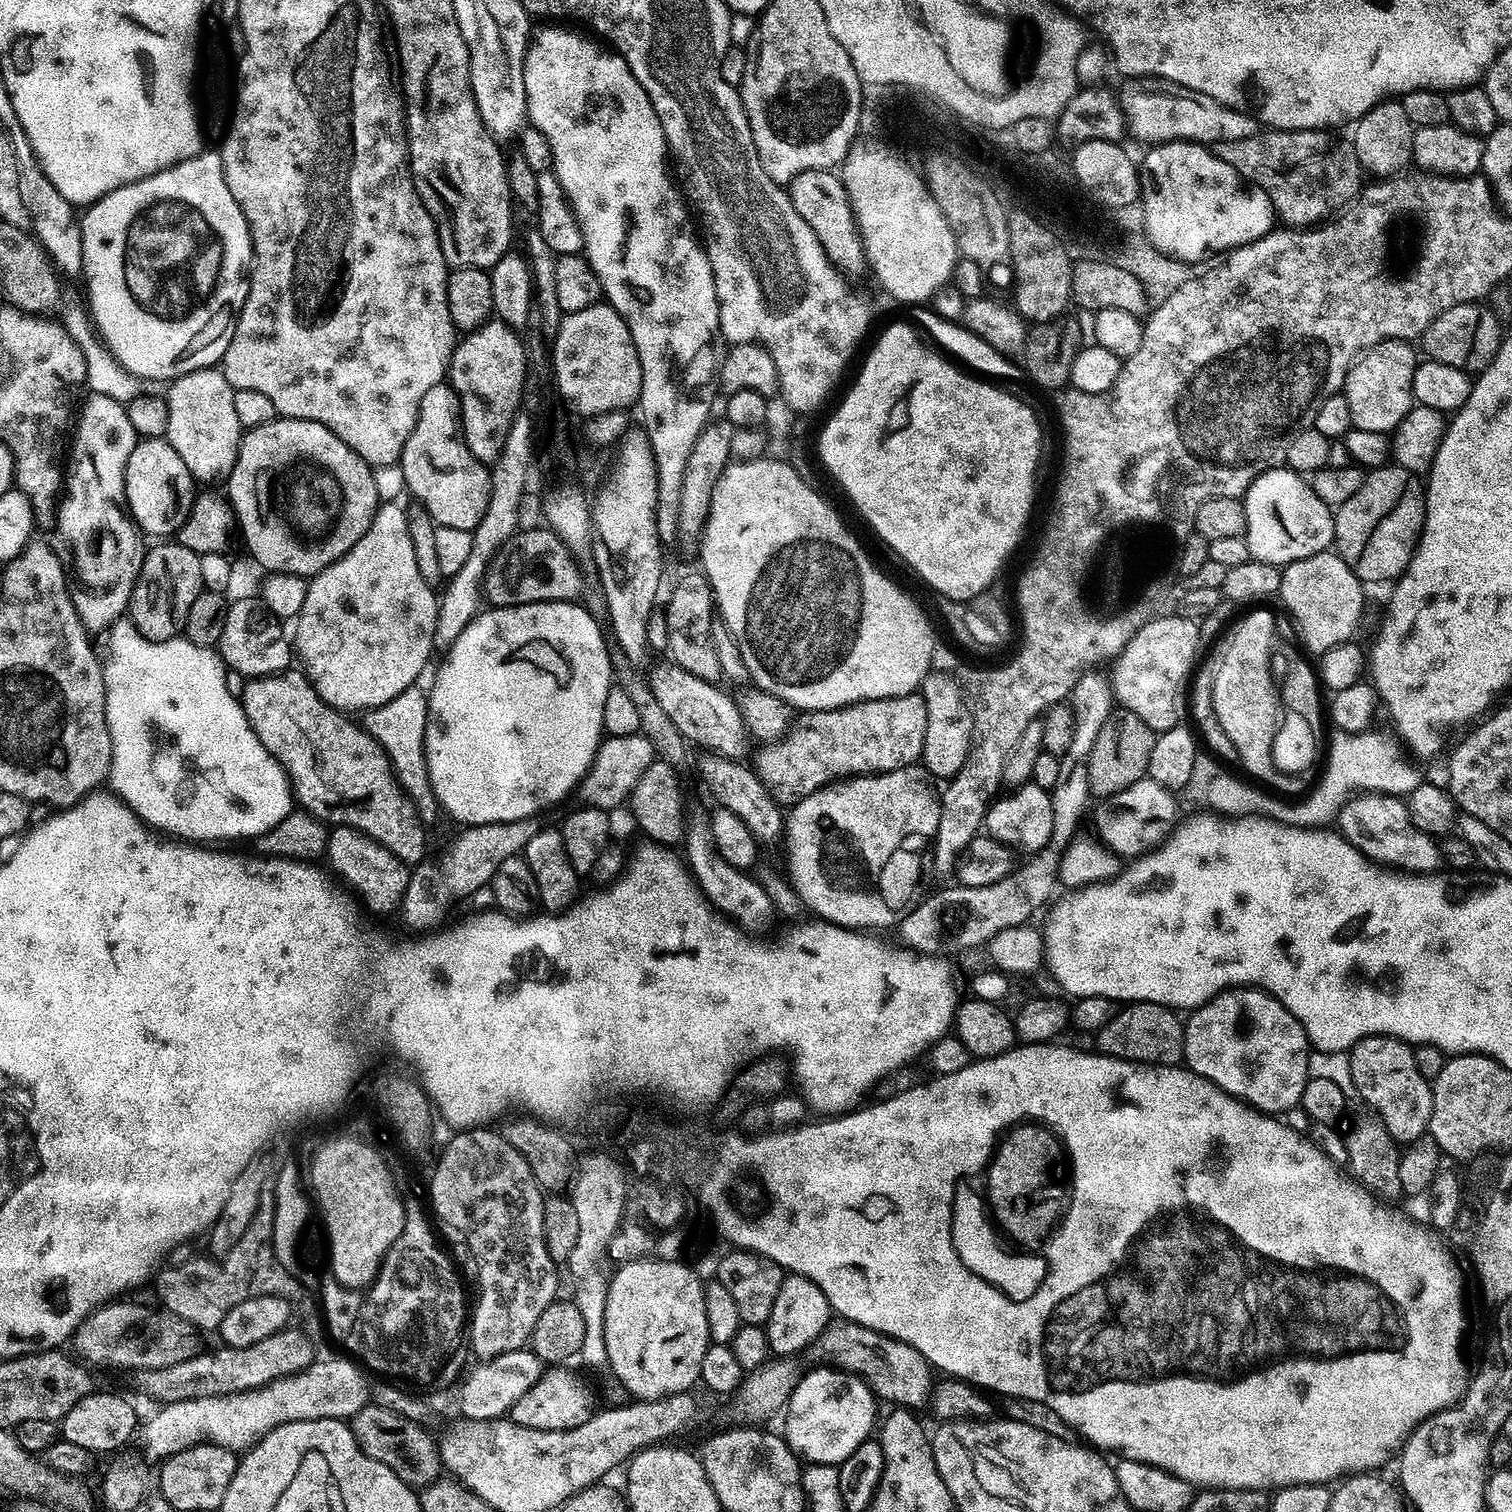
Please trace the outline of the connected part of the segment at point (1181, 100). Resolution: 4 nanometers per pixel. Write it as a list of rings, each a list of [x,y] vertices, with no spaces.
[[[1132,78],[1121,86],[1118,91],[1118,103],[1123,113],[1123,123],[1126,132],[1134,139],[1141,140],[1144,146],[1169,144],[1172,140],[1191,140],[1193,144],[1212,146],[1223,140],[1237,140],[1254,136],[1258,131],[1258,125],[1251,116],[1245,116],[1243,112],[1235,112],[1222,102],[1210,98],[1206,94],[1194,94],[1186,86],[1178,86],[1169,80],[1159,78]]]

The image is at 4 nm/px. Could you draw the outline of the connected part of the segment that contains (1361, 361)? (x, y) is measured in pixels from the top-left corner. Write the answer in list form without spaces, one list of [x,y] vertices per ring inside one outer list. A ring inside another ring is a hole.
[[[1383,340],[1367,349],[1348,369],[1342,395],[1350,406],[1353,428],[1391,433],[1414,407],[1412,383],[1418,363],[1413,345],[1407,340]]]

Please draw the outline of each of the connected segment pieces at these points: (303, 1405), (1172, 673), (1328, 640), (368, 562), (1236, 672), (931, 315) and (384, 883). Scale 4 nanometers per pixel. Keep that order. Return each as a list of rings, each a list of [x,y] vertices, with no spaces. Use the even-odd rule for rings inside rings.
[[[333,1358],[328,1362],[313,1362],[309,1368],[303,1368],[301,1372],[295,1372],[292,1376],[282,1376],[266,1386],[245,1392],[165,1404],[159,1409],[160,1413],[144,1428],[144,1436],[148,1439],[147,1455],[157,1456],[157,1461],[163,1462],[169,1456],[182,1450],[190,1450],[190,1446],[199,1444],[217,1444],[240,1454],[257,1444],[266,1434],[270,1434],[270,1430],[286,1422],[306,1422],[322,1418],[347,1421],[354,1414],[358,1414],[358,1410],[362,1410],[370,1398],[366,1384],[364,1388],[363,1374],[351,1364],[351,1359],[348,1360]]]
[[[1183,614],[1177,616],[1157,615],[1155,620],[1142,626],[1130,638],[1130,642],[1120,651],[1120,655],[1115,657],[1111,665],[1110,683],[1115,703],[1121,708],[1130,710],[1142,718],[1145,728],[1152,729],[1159,734],[1171,728],[1181,727],[1183,718],[1186,716],[1186,709],[1190,704],[1190,681],[1194,675],[1194,669],[1198,664],[1198,657],[1201,655],[1202,647],[1199,644],[1199,623],[1195,619]]]
[[[1325,550],[1310,558],[1283,565],[1278,600],[1284,603],[1292,624],[1296,627],[1299,647],[1319,658],[1323,652],[1353,639],[1360,615],[1364,612],[1365,585],[1346,566],[1335,551]]]
[[[381,503],[376,510],[376,517],[372,519],[370,530],[366,530],[366,534],[362,534],[362,538],[358,538],[358,542],[354,542],[354,546],[350,546],[350,550],[346,554],[342,554],[342,558],[338,558],[333,564],[326,566],[320,573],[308,580],[306,600],[302,602],[300,613],[294,617],[294,624],[296,624],[294,652],[298,657],[298,664],[300,660],[299,667],[312,684],[312,689],[331,708],[338,708],[345,714],[356,714],[352,712],[362,711],[361,713],[363,713],[365,710],[382,706],[386,702],[398,698],[398,694],[402,694],[402,690],[413,687],[419,681],[416,679],[423,674],[424,667],[427,666],[428,659],[432,656],[432,648],[434,649],[436,644],[436,623],[440,605],[437,593],[432,592],[435,592],[433,585],[428,584],[426,578],[422,578],[422,574],[418,574],[418,558],[414,558],[414,546],[410,542],[405,505],[403,503],[401,505]]]
[[[1266,606],[1253,607],[1253,612],[1246,613],[1244,617],[1241,615],[1223,633],[1230,646],[1228,656],[1224,656],[1220,667],[1220,676],[1216,676],[1214,707],[1216,712],[1220,712],[1218,722],[1222,722],[1222,730],[1226,730],[1230,742],[1234,742],[1238,764],[1253,776],[1248,775],[1253,781],[1280,794],[1300,791],[1303,793],[1305,777],[1280,773],[1274,768],[1271,757],[1276,728],[1281,724],[1282,705],[1278,684],[1272,673],[1272,639],[1276,636],[1276,620],[1270,609],[1262,607]]]
[[[916,306],[905,316],[896,316],[887,321],[887,328],[908,328],[912,332],[912,340],[928,352],[928,356],[936,356],[940,364],[948,364],[956,376],[964,376],[964,380],[972,380],[972,384],[984,384],[984,388],[992,388],[992,392],[1000,392],[1000,396],[1008,396],[1008,400],[1013,400],[1017,396],[1017,391],[1026,384],[1026,373],[1019,363],[1011,364],[1013,361],[1002,355],[994,346],[982,342],[974,333],[959,323],[944,320],[931,307]]]
[[[345,824],[333,827],[328,833],[326,860],[332,863],[333,868],[342,876],[340,878],[358,896],[360,894],[374,911],[396,912],[401,907],[406,894],[409,865],[365,832]]]

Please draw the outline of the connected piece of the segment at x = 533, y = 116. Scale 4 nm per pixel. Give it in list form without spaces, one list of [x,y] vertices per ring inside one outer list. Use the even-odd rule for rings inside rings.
[[[540,28],[537,32],[535,29],[531,33],[526,58],[524,59],[526,106],[528,107],[526,120],[531,127],[539,130],[542,138],[546,138],[546,142],[550,146],[551,171],[556,173],[558,182],[564,191],[567,205],[572,209],[572,216],[580,227],[583,240],[582,255],[598,278],[603,299],[611,304],[612,309],[624,319],[630,330],[630,338],[634,342],[636,357],[642,366],[642,390],[638,401],[641,420],[639,423],[642,425],[645,434],[649,436],[657,468],[657,532],[661,541],[675,541],[678,536],[676,522],[678,520],[682,474],[685,473],[686,458],[690,458],[690,450],[694,450],[694,442],[698,442],[698,434],[703,430],[705,424],[709,423],[708,403],[712,400],[711,384],[714,384],[718,376],[718,352],[716,356],[716,340],[718,341],[720,330],[718,298],[714,290],[714,274],[710,270],[708,256],[704,253],[701,241],[694,231],[694,224],[690,219],[686,201],[683,195],[678,194],[677,185],[670,175],[670,153],[662,130],[662,122],[658,122],[658,114],[654,110],[646,90],[642,90],[638,78],[634,78],[634,74],[628,63],[624,61],[623,56],[611,47],[605,46],[599,39],[596,40],[591,40],[590,37],[583,36],[580,32],[571,32],[568,28]]]

